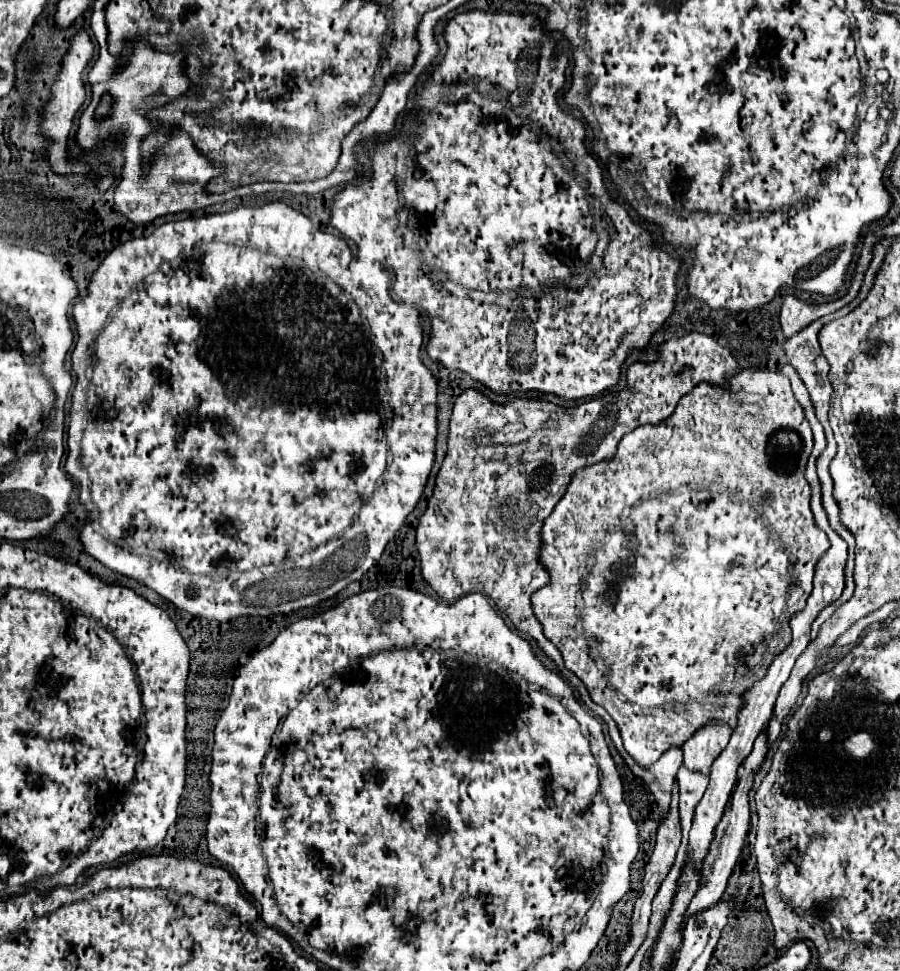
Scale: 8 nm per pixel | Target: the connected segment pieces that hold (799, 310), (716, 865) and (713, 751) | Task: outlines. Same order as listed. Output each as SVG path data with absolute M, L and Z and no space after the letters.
M858 267L856 275L854 275L854 281L858 281L858 283L854 283L850 287L850 291L844 297L836 299L836 301L814 305L814 303L806 303L806 301L802 301L794 295L786 295L784 303L782 303L782 311L780 311L780 325L782 325L782 333L786 335L786 339L790 339L798 331L802 331L808 323L812 323L812 321L816 321L816 319L820 319L828 313L834 313L834 311L842 309L844 305L848 305L858 293L862 275L864 275L864 267Z
M764 727L764 729L760 731L760 735L758 735L756 741L754 741L752 753L744 759L744 763L742 763L740 769L738 769L736 789L734 789L734 793L732 793L732 797L730 797L730 803L726 805L726 811L724 811L724 815L722 815L722 819L720 819L720 823L718 823L718 827L716 827L716 831L714 831L714 839L712 839L712 843L710 843L708 855L706 855L704 865L702 865L700 889L698 889L696 895L692 897L686 917L692 915L692 913L696 913L696 911L700 911L700 909L704 909L704 907L710 907L712 903L716 903L716 901L722 897L724 889L726 889L728 877L730 877L730 873L732 873L732 869L734 869L734 865L736 865L736 861L738 861L738 857L740 857L740 853L742 853L742 849L744 849L744 845L746 845L746 837L748 837L748 829L750 829L748 793L750 793L752 785L754 785L756 773L760 771L760 767L762 767L764 761L766 761L766 753L768 753L768 727Z
M710 719L702 725L684 745L684 765L692 771L700 771L708 775L708 767L720 755L720 751L728 745L732 735L732 727L720 719Z

